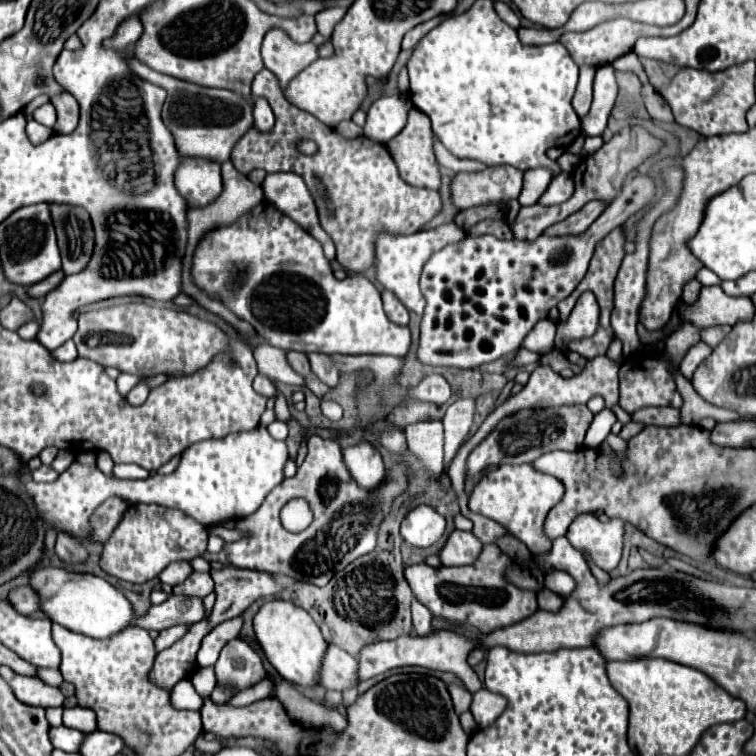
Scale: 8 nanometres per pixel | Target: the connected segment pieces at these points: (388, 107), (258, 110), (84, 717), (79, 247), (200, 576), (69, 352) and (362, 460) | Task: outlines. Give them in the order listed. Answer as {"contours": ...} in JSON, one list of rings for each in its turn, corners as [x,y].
{"contours":[[[[397,96],[375,100],[367,112],[367,122],[363,130],[365,136],[375,142],[387,144],[405,128],[409,110],[411,110],[409,100],[401,100]]],[[[255,98],[255,104],[253,104],[253,116],[255,116],[255,126],[261,130],[261,132],[267,132],[273,128],[275,120],[273,120],[273,110],[269,106],[269,102],[265,98]]],[[[81,706],[63,708],[63,724],[69,728],[75,728],[79,732],[85,732],[85,734],[97,730],[95,712],[89,708],[81,708]]],[[[49,204],[49,208],[63,258],[63,272],[67,276],[79,274],[89,264],[95,248],[91,218],[87,210],[71,204]]],[[[193,572],[185,582],[173,586],[173,594],[205,598],[213,592],[213,578],[209,572]]],[[[69,340],[63,346],[59,346],[57,350],[53,350],[51,356],[55,356],[57,360],[73,360],[73,358],[77,358],[77,348],[75,348],[73,340]]],[[[361,440],[353,446],[347,446],[343,450],[343,458],[347,468],[351,470],[351,476],[355,478],[355,482],[359,482],[359,486],[373,490],[375,486],[381,484],[385,476],[385,466],[381,452],[371,442]]]]}

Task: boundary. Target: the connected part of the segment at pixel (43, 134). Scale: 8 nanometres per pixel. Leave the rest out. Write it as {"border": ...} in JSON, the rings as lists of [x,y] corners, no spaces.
{"border":[[[29,120],[29,122],[27,122],[25,132],[27,132],[27,138],[29,138],[33,144],[41,144],[41,142],[45,142],[45,140],[53,134],[51,128],[47,128],[47,126],[43,126],[43,124],[35,122],[35,120]]]}

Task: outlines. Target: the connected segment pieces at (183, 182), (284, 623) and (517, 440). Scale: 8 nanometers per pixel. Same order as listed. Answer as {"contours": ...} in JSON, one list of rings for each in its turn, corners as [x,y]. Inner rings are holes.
{"contours":[[[[181,158],[177,170],[175,170],[175,188],[177,192],[187,200],[189,208],[203,208],[219,198],[223,192],[223,180],[221,180],[221,164],[219,162],[207,162],[203,158]]],[[[271,600],[265,602],[253,618],[253,628],[257,642],[261,644],[267,660],[273,668],[297,686],[313,686],[317,682],[319,666],[323,660],[323,650],[327,650],[327,642],[321,636],[319,626],[315,626],[313,618],[307,610],[295,606],[287,600]]],[[[585,404],[577,406],[553,406],[553,408],[525,408],[505,416],[493,428],[493,432],[471,450],[467,458],[467,474],[481,472],[487,466],[501,464],[527,464],[541,454],[553,450],[579,450],[583,446],[585,432],[593,420],[593,414]]]]}

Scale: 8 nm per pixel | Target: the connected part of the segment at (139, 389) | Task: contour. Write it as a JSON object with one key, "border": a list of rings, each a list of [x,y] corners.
{"border":[[[139,384],[139,386],[135,386],[135,388],[125,396],[125,400],[127,400],[131,406],[139,406],[139,404],[143,404],[143,402],[147,400],[147,396],[149,396],[149,388],[143,386],[143,384]]]}

